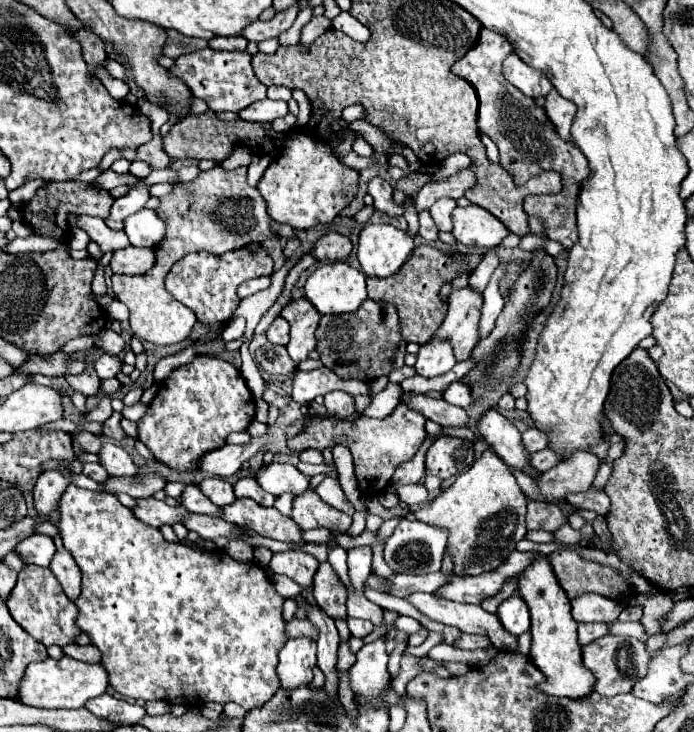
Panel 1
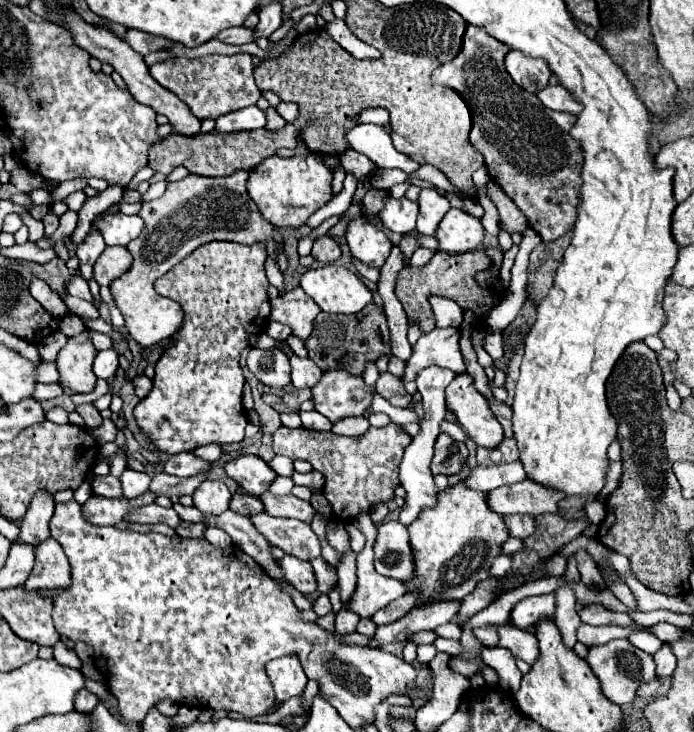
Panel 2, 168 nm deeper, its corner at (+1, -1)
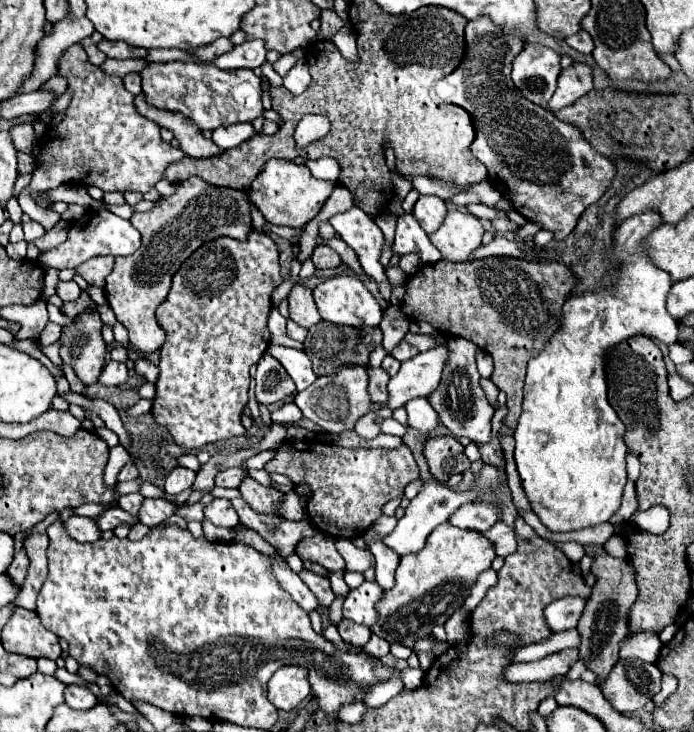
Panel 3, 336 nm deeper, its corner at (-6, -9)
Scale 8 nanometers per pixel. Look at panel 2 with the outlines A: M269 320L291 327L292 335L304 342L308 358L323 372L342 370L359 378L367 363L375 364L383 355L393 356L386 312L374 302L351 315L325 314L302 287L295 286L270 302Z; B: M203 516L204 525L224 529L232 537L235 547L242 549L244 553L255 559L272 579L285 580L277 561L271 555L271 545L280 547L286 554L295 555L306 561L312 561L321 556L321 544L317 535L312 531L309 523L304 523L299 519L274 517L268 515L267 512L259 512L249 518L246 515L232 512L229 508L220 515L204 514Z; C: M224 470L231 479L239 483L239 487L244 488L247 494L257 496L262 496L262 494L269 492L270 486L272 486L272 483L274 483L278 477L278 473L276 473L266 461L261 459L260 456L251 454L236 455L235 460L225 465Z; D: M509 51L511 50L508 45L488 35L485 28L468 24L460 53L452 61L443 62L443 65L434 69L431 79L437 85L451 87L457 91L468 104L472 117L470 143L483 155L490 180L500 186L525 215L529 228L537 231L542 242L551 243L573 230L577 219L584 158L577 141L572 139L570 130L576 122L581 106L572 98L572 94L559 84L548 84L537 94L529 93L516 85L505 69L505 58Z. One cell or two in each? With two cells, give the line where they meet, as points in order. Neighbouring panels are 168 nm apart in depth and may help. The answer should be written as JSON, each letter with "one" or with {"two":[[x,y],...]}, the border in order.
{"A":{"two":[[321,312],[312,323],[312,330],[304,342]]},"B":{"two":[[250,518],[249,520],[252,525],[271,544]]},"C":"one","D":{"two":[[537,94],[539,100],[551,110],[568,112],[576,116]]}}

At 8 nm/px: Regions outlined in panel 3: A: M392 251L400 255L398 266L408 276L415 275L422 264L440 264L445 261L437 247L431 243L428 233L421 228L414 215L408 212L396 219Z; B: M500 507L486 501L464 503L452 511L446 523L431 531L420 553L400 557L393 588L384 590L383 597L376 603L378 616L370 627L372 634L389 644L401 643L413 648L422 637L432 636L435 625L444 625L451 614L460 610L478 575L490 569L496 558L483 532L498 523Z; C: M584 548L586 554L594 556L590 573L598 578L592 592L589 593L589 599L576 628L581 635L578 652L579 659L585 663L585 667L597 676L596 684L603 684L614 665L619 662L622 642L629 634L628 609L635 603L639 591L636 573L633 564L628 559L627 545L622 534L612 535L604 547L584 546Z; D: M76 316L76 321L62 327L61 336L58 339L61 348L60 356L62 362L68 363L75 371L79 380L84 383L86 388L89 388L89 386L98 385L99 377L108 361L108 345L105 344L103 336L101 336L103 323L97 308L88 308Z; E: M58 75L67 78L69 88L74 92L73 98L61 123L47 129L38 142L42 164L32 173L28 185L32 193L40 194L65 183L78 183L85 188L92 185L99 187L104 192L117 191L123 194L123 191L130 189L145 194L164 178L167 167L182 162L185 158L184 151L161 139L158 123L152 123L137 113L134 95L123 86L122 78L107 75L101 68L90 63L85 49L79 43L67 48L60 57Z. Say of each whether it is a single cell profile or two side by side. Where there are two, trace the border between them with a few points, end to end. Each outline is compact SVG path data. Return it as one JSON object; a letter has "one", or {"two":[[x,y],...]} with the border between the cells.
{"A":{"two":[[400,256],[408,252],[414,252],[422,263]]},"B":{"two":[[447,522],[460,529],[482,532]]},"C":{"two":[[603,547],[612,556],[627,558]]},"D":"one","E":"one"}

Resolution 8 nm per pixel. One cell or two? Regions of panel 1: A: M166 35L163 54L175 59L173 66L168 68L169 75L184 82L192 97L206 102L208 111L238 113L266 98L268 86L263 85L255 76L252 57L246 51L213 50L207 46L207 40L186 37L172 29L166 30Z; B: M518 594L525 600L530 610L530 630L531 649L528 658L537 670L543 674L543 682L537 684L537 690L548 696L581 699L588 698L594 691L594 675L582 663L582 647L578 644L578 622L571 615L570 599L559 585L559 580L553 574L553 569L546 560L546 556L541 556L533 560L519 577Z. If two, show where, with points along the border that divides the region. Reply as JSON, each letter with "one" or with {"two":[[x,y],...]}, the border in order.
{"A":{"two":[[207,47],[181,54],[175,59]]},"B":"one"}

